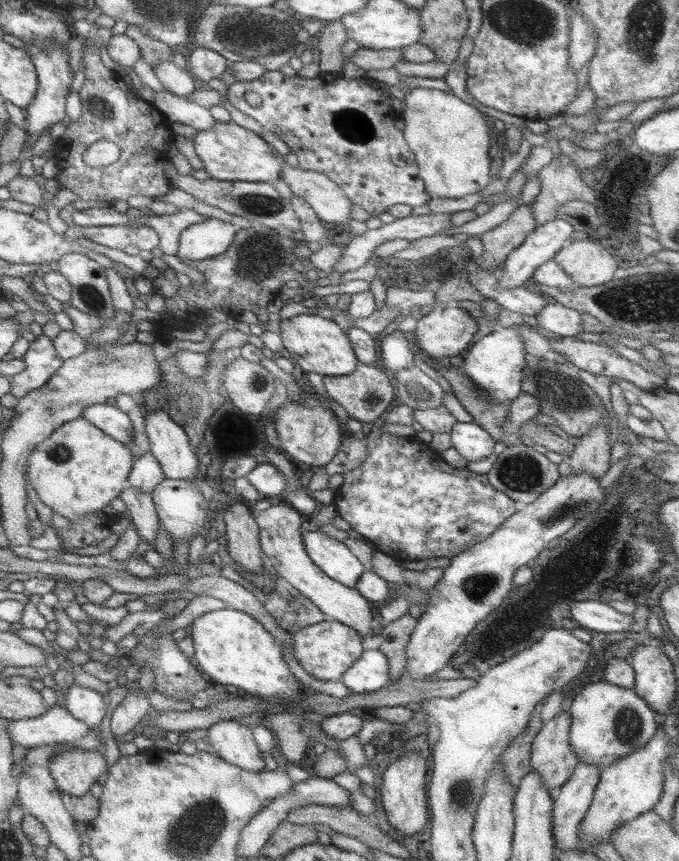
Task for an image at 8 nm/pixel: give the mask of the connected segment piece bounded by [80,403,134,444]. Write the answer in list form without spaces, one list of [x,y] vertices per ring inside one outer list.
[[[107,403],[90,405],[82,411],[80,417],[90,421],[90,424],[94,424],[96,428],[118,442],[126,444],[128,441],[132,441],[134,426],[132,426],[130,416],[122,410],[118,410],[114,405]]]

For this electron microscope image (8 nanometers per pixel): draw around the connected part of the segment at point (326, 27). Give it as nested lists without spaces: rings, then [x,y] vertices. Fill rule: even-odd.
[[[340,20],[323,22],[318,34],[318,44],[320,44],[320,70],[322,75],[328,73],[341,72],[344,64],[342,46],[348,40],[348,34],[342,26]]]

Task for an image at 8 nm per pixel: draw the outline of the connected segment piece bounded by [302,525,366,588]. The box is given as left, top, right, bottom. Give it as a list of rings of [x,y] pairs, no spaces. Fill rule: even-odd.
[[[308,525],[302,531],[302,545],[307,556],[329,578],[354,588],[366,569],[344,543],[330,538],[324,531]]]

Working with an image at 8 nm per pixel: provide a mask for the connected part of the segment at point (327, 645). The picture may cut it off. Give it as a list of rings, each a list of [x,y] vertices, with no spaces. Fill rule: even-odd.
[[[323,621],[302,628],[293,634],[292,640],[294,640],[292,641],[294,658],[298,660],[298,664],[316,680],[322,680],[322,682],[340,680],[344,671],[350,668],[365,651],[362,648],[362,638],[352,628],[337,621]]]

